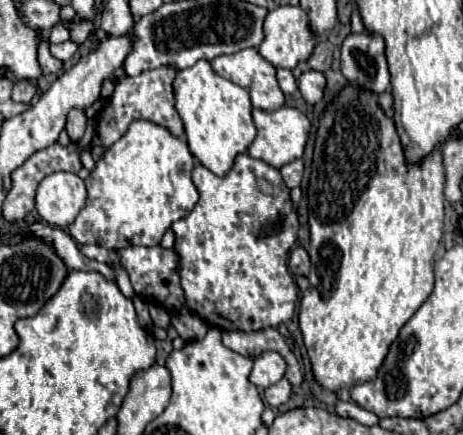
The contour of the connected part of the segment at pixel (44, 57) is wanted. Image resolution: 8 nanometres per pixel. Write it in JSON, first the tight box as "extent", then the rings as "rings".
{"extent":[39,30,63,74],"rings":[[[39,30],[39,36],[41,36],[41,44],[39,44],[39,64],[41,64],[41,68],[43,68],[43,74],[57,74],[57,72],[61,72],[63,62],[57,60],[55,56],[51,56],[49,46],[47,46],[47,44],[49,44],[49,42],[47,42],[49,32],[41,32],[41,30]]]}

